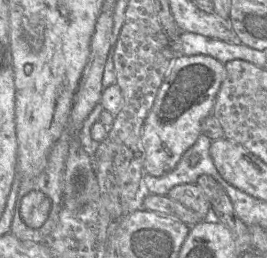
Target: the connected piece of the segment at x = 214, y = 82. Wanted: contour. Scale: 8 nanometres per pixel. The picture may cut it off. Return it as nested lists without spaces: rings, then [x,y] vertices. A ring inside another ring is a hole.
[[[177,54],[142,127],[141,147],[145,174],[160,177],[172,171],[201,134],[201,123],[212,113],[225,78],[225,66],[208,55]]]

